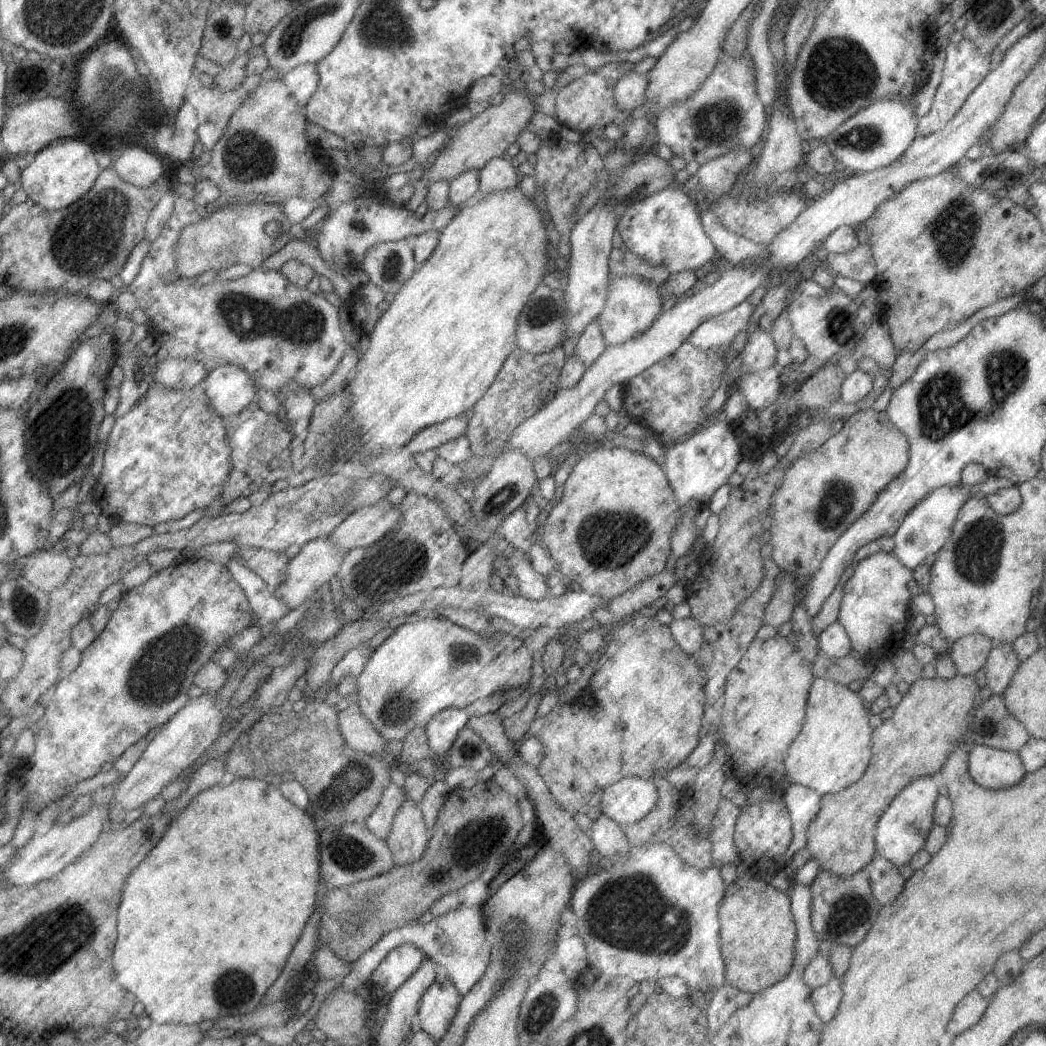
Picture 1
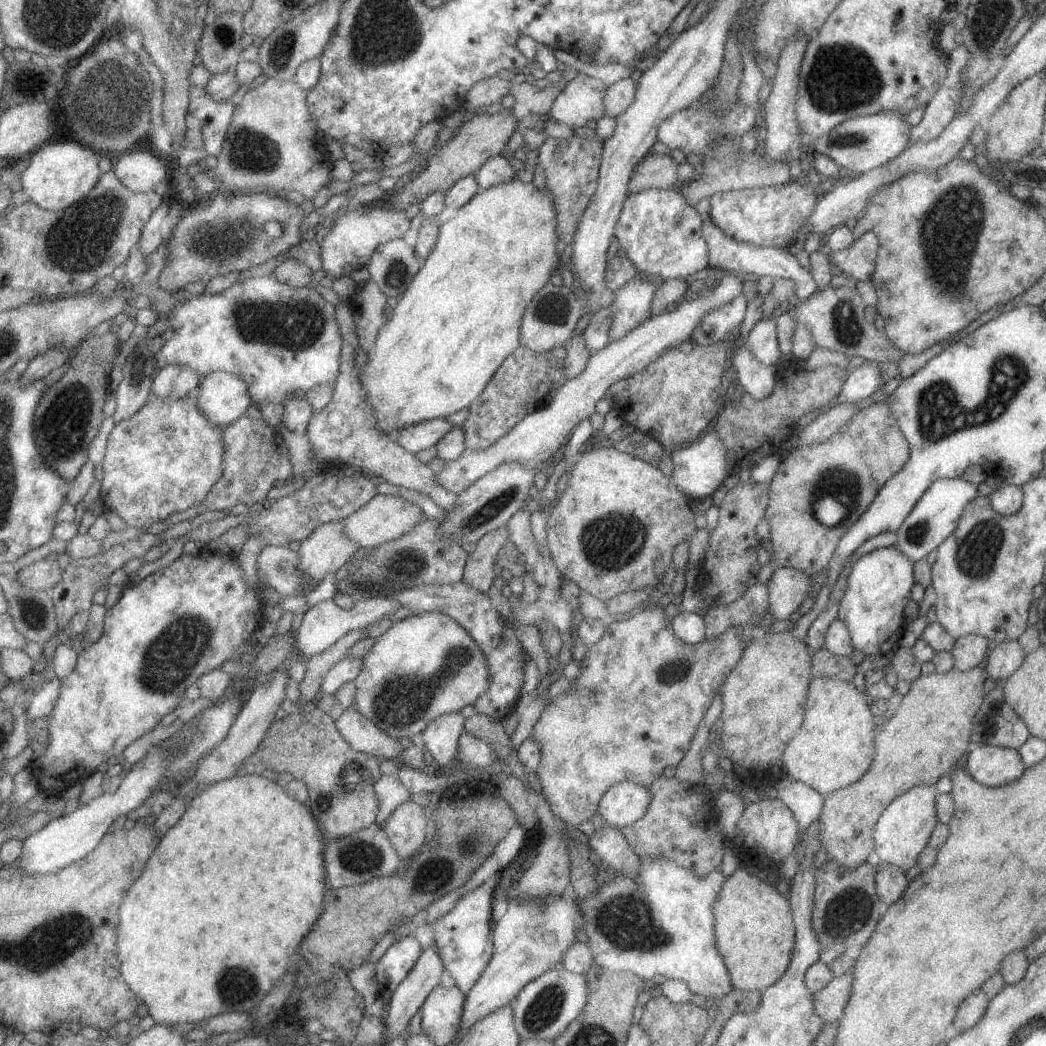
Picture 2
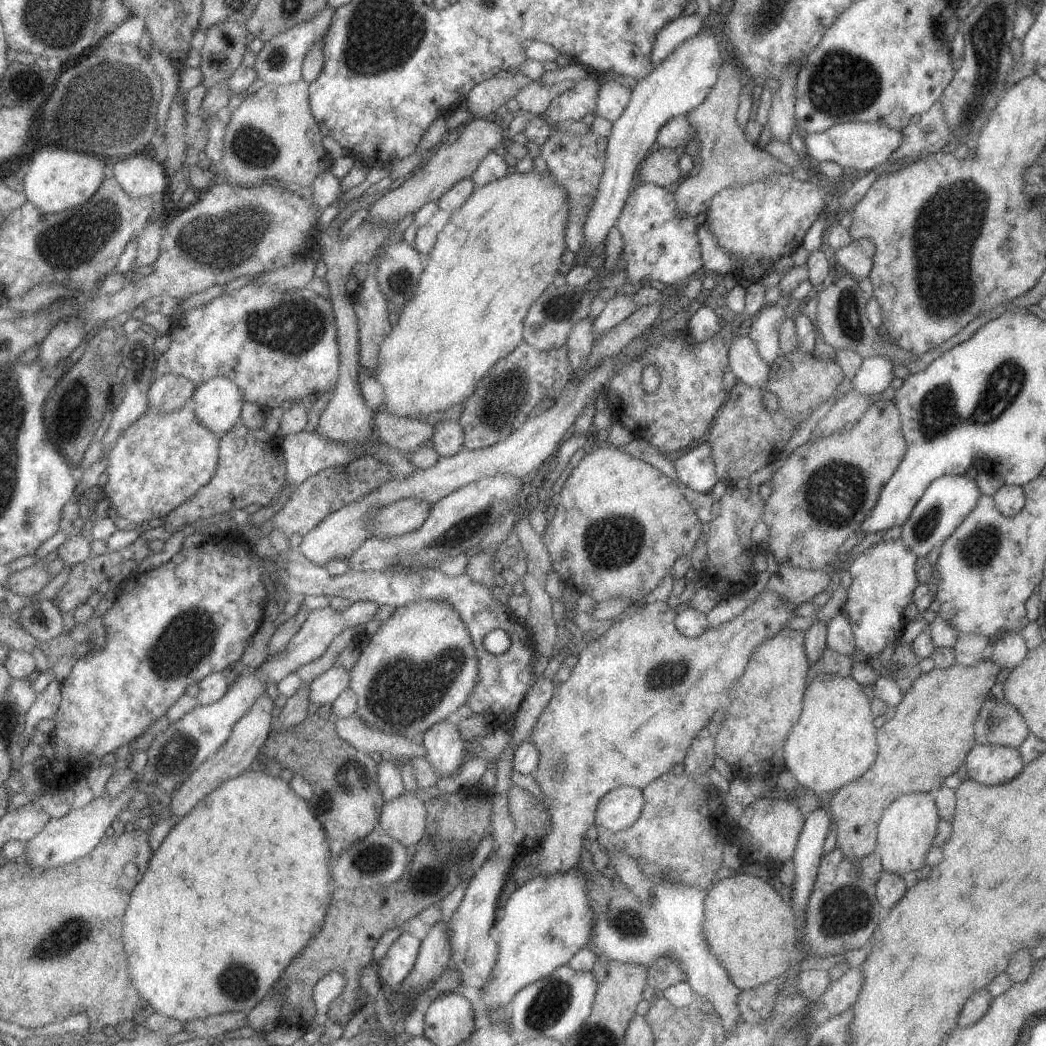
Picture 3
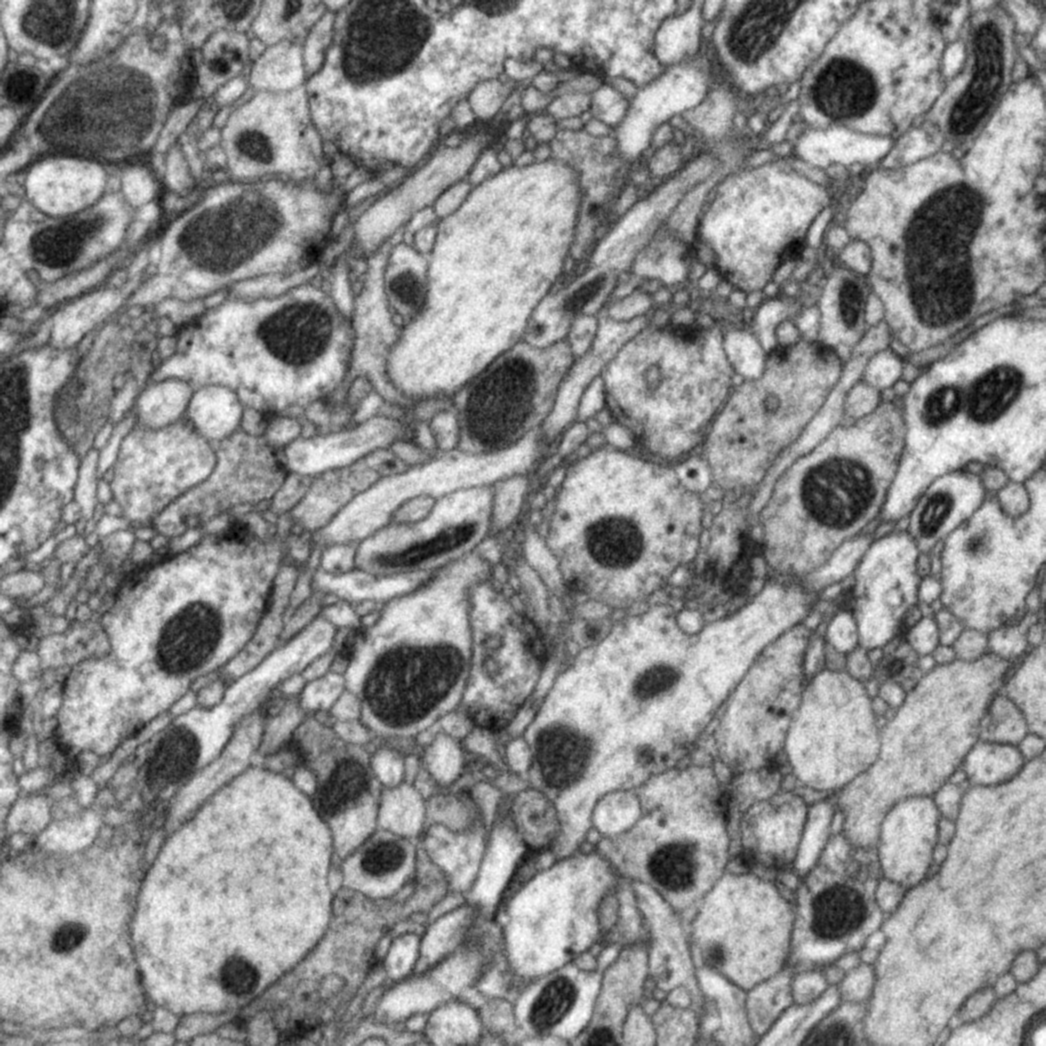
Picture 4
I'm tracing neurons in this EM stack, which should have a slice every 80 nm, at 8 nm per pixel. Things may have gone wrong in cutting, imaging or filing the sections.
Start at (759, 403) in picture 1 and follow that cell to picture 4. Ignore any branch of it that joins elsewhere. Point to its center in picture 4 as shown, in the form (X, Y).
(748, 359)

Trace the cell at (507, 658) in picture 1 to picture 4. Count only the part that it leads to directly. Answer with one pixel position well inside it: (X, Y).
(412, 667)

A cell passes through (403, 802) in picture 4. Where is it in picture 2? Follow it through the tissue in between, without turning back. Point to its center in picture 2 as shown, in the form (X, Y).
(406, 828)

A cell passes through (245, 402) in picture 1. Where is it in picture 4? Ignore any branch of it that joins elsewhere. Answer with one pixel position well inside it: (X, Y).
(217, 411)

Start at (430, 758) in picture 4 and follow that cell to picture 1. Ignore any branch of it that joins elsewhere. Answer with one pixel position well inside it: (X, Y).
(442, 729)

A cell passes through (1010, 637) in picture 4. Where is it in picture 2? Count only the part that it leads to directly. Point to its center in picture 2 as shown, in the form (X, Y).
(1007, 658)

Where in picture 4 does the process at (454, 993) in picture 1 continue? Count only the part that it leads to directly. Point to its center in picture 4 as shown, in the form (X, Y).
(453, 1026)

